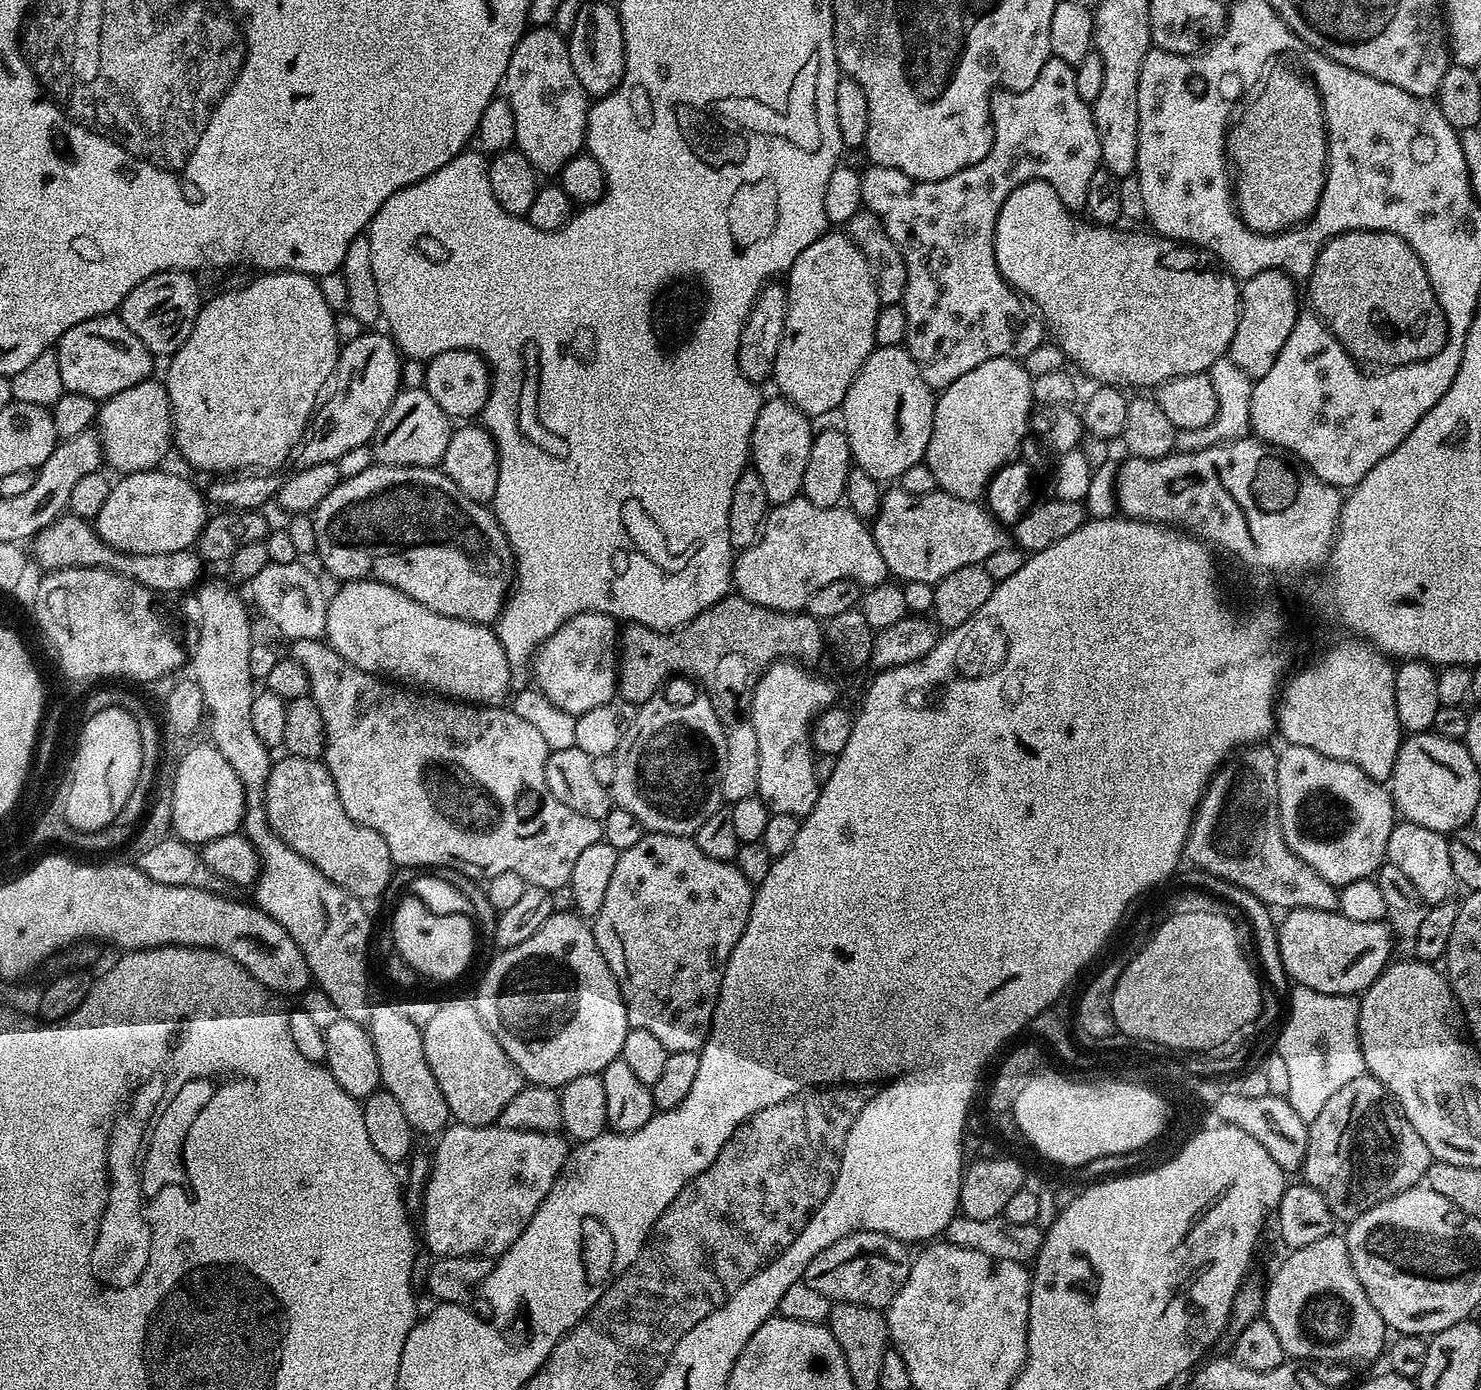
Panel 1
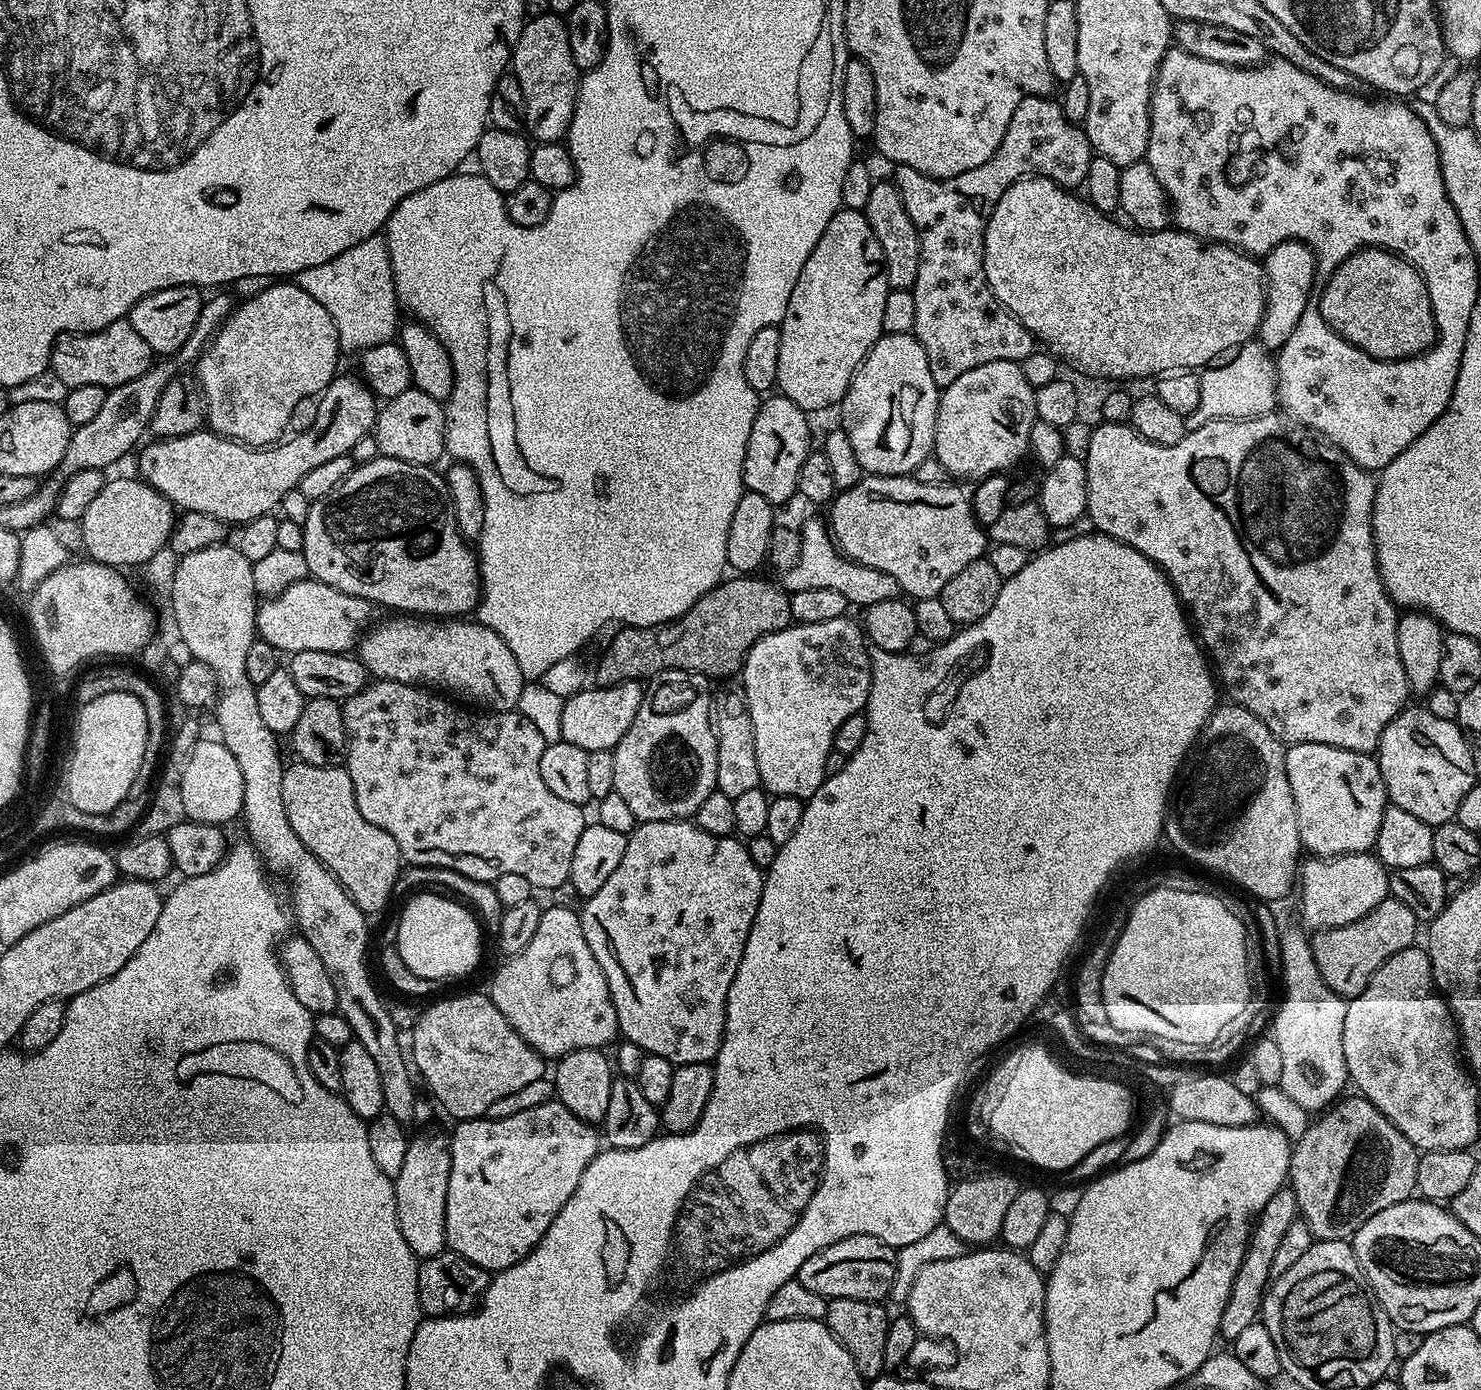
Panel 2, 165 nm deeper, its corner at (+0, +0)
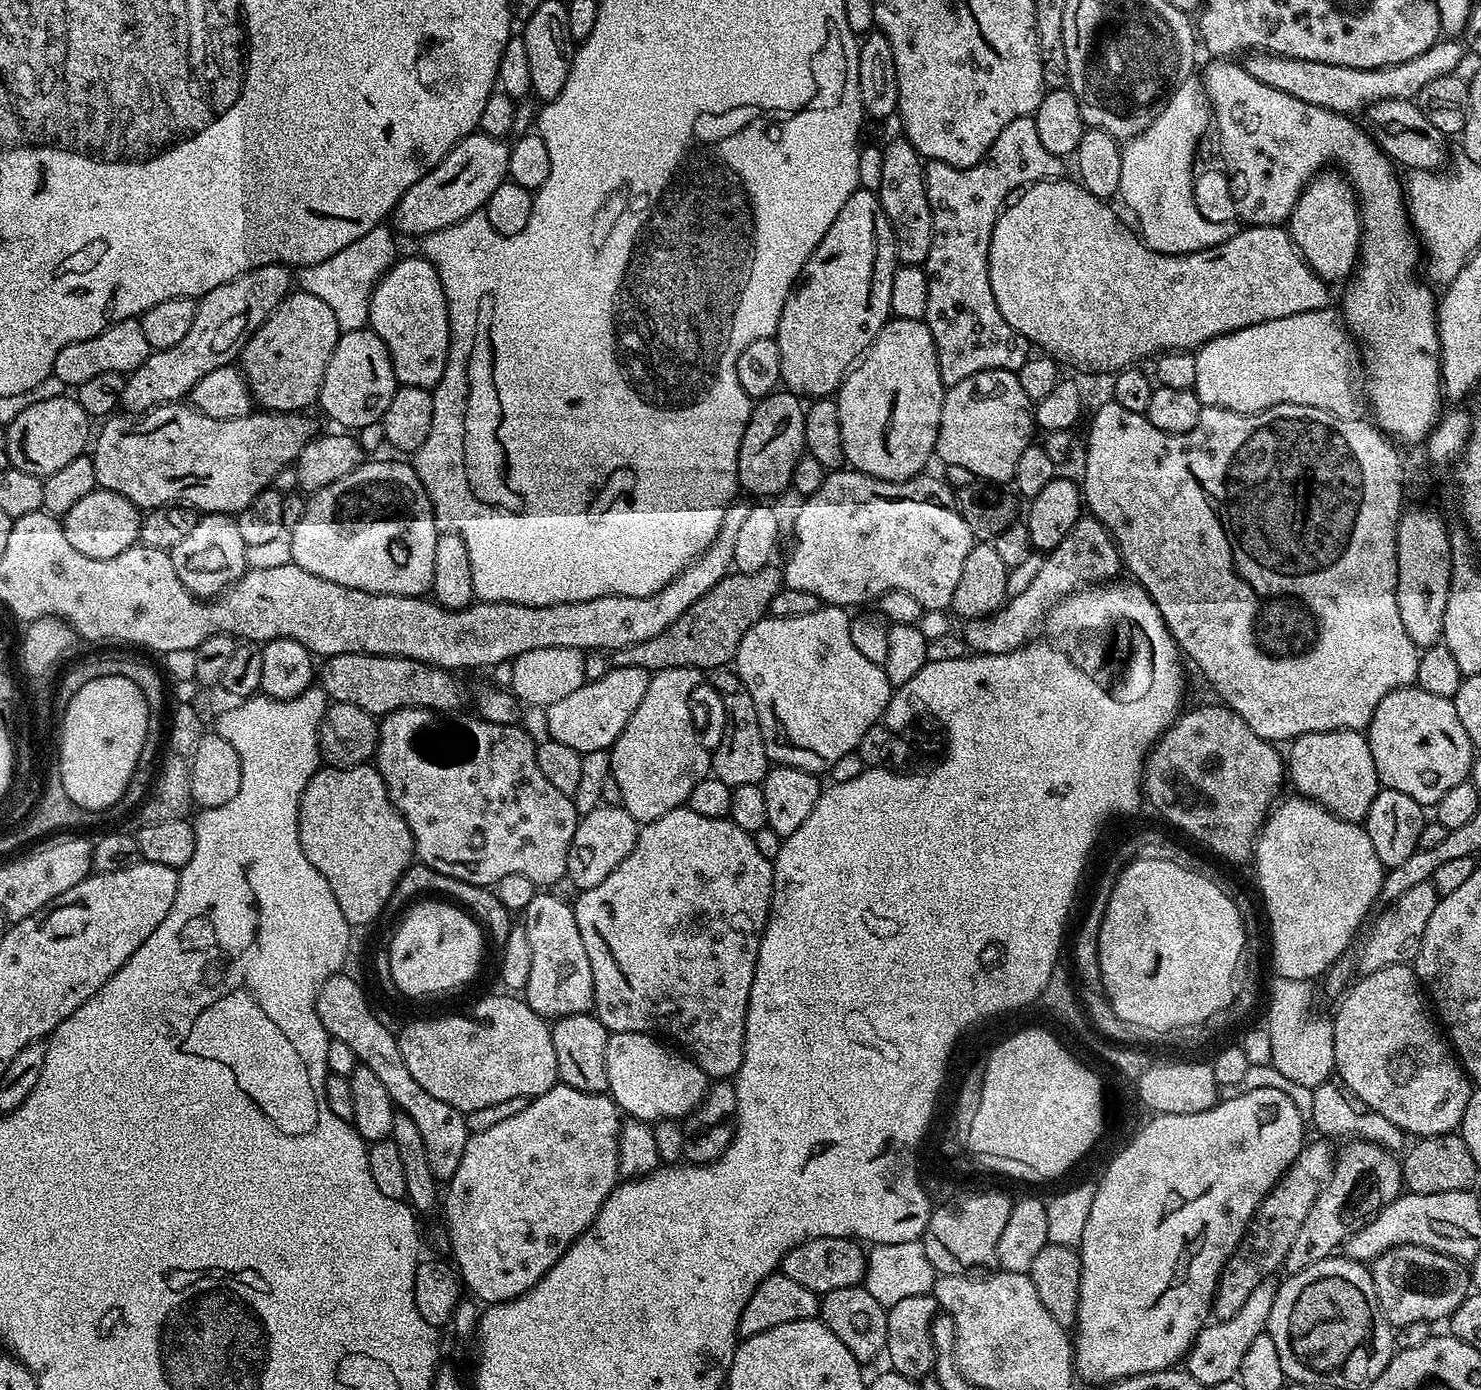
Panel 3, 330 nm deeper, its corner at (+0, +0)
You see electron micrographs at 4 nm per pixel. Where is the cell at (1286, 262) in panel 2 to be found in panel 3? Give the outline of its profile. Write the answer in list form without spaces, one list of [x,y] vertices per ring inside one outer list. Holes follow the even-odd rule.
[[[1328,170],[1313,176],[1302,190],[1286,227],[1296,249],[1325,282],[1340,280],[1357,267],[1362,247],[1360,209],[1343,175]]]

